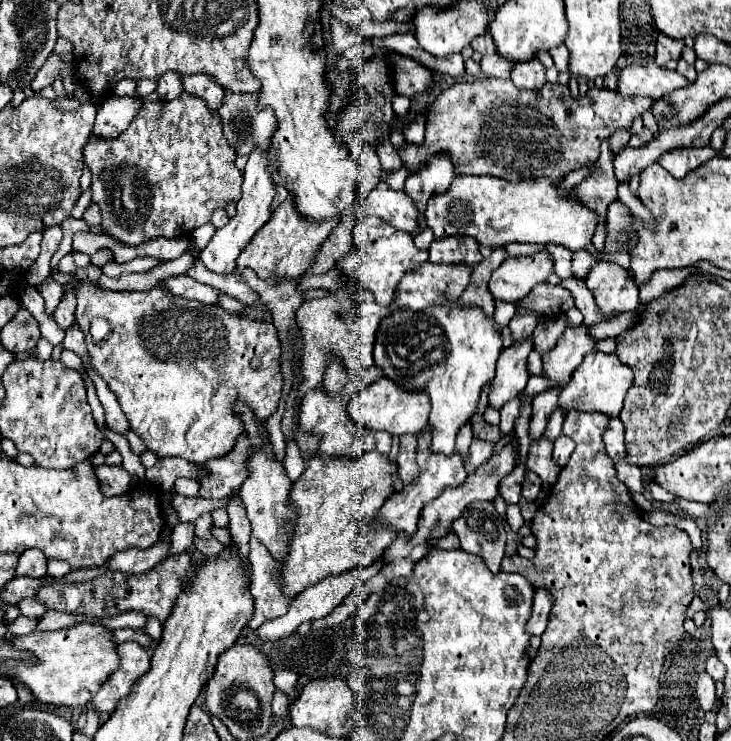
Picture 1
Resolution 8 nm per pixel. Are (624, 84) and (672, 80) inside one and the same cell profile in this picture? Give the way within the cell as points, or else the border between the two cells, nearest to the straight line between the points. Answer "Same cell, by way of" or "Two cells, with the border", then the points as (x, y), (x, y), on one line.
Same cell, by way of (648, 83)

